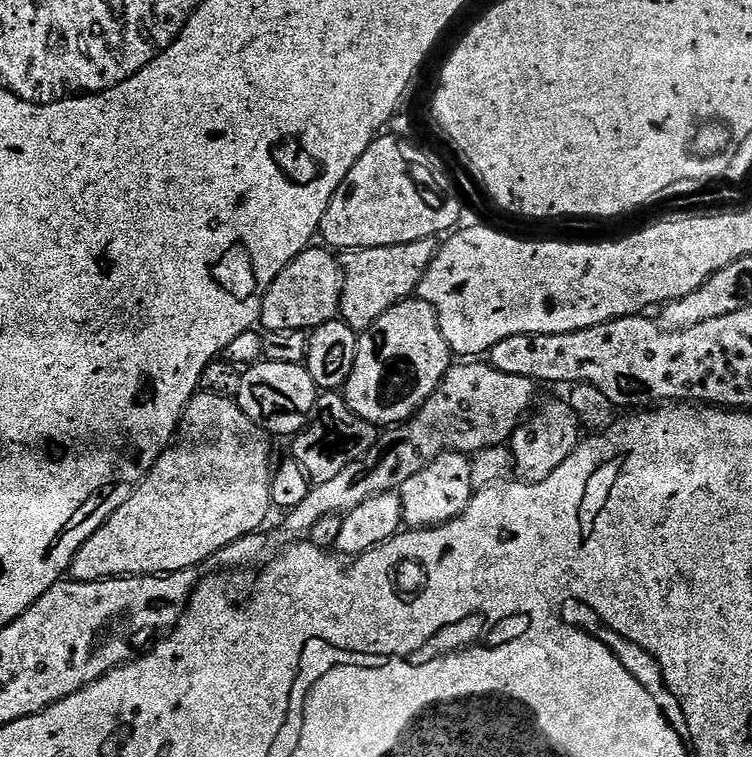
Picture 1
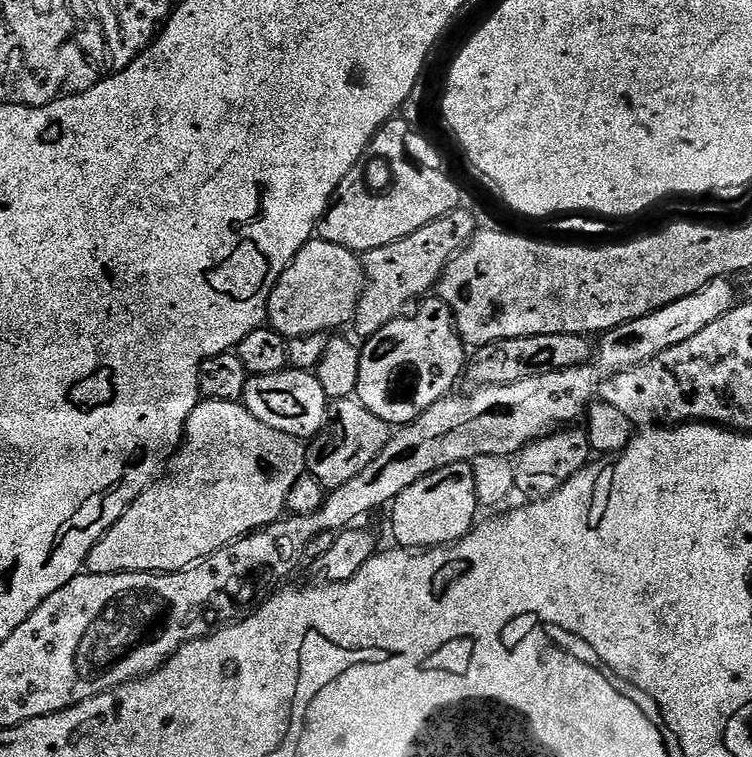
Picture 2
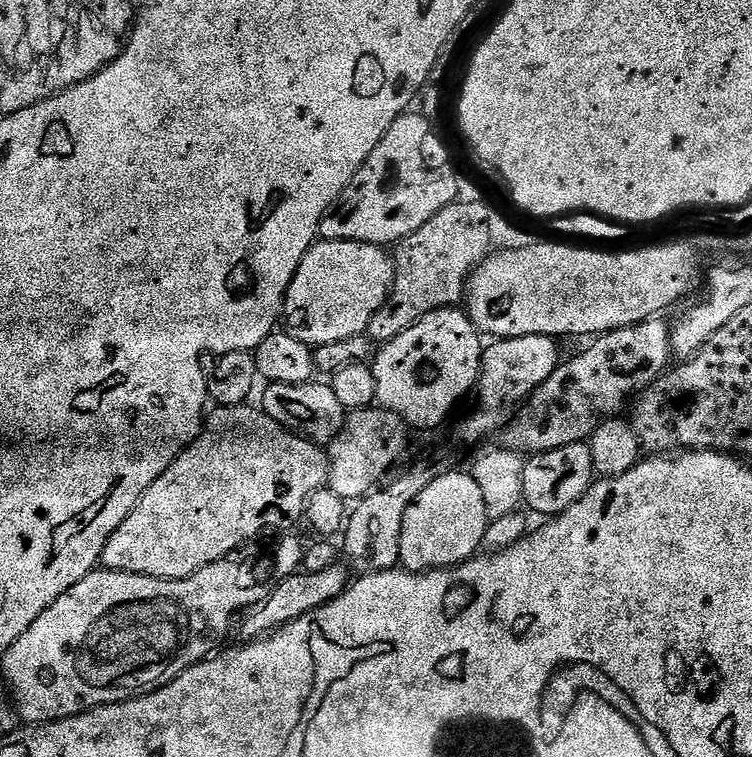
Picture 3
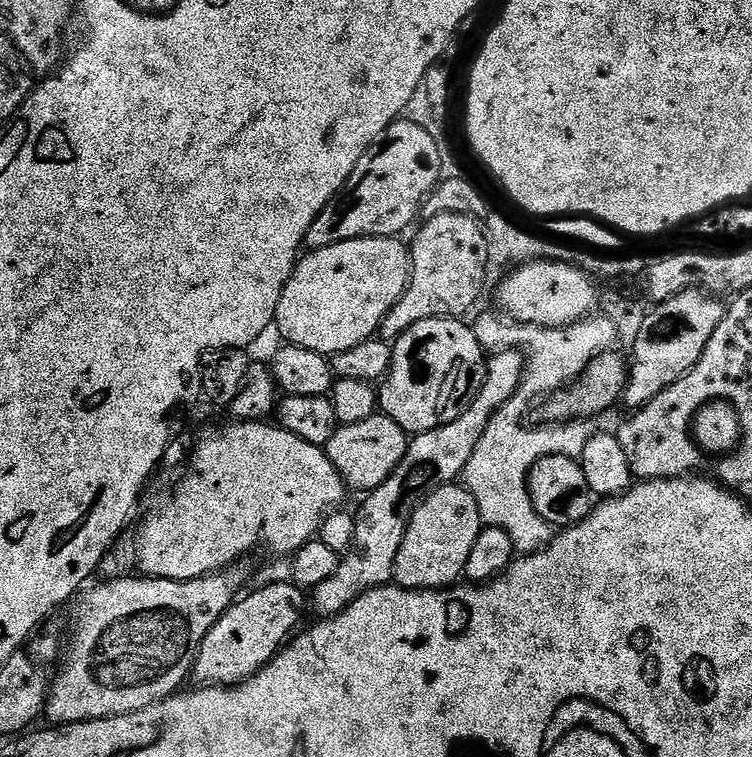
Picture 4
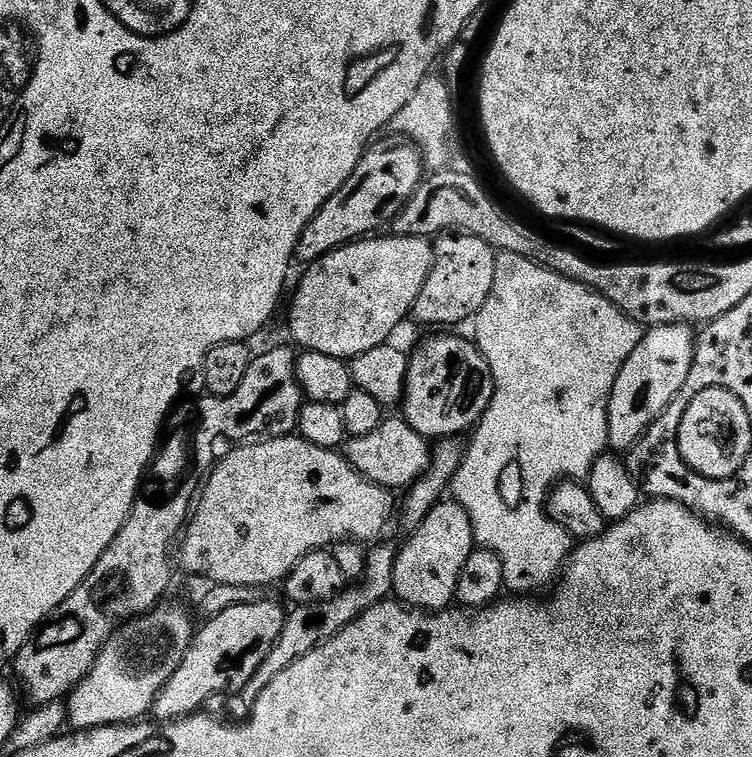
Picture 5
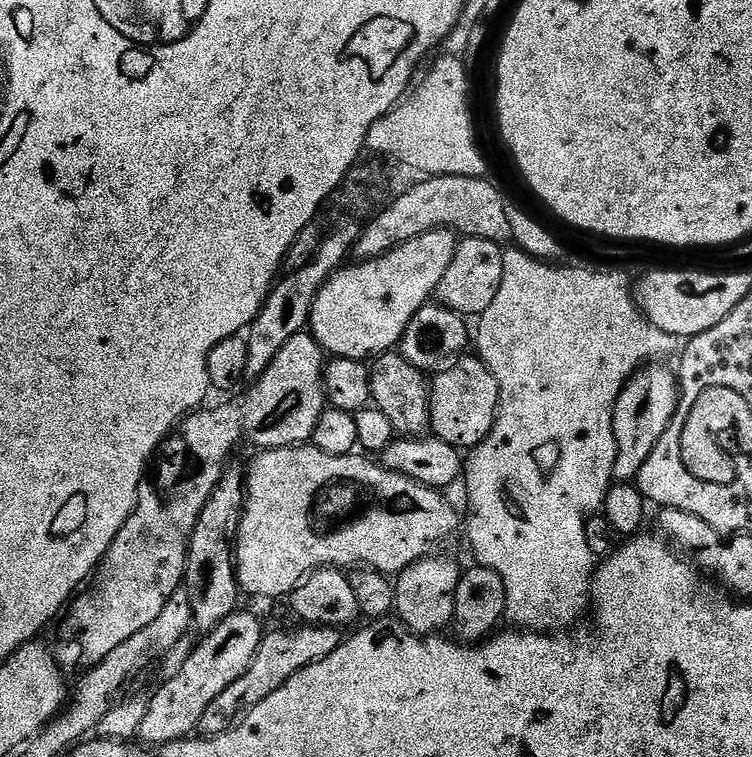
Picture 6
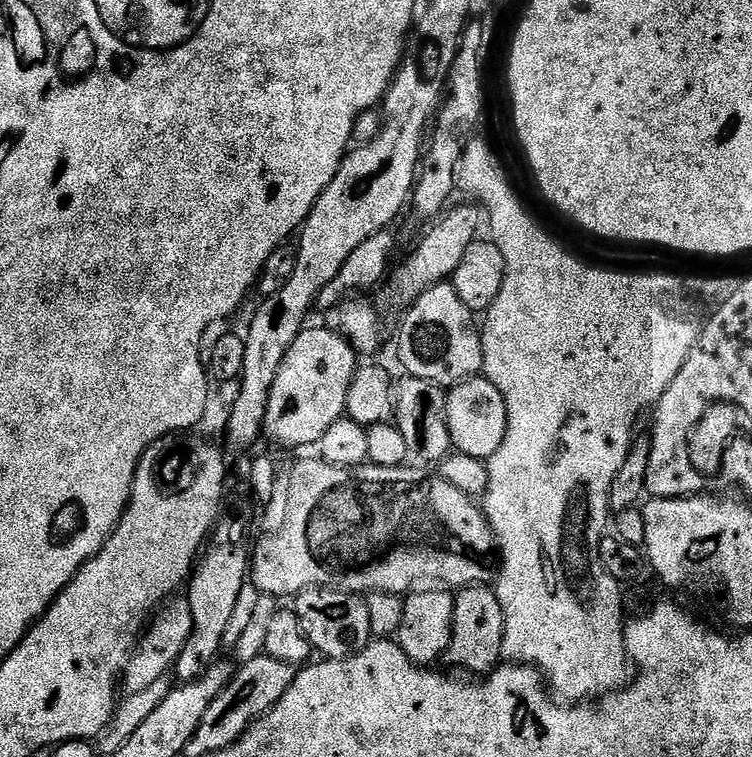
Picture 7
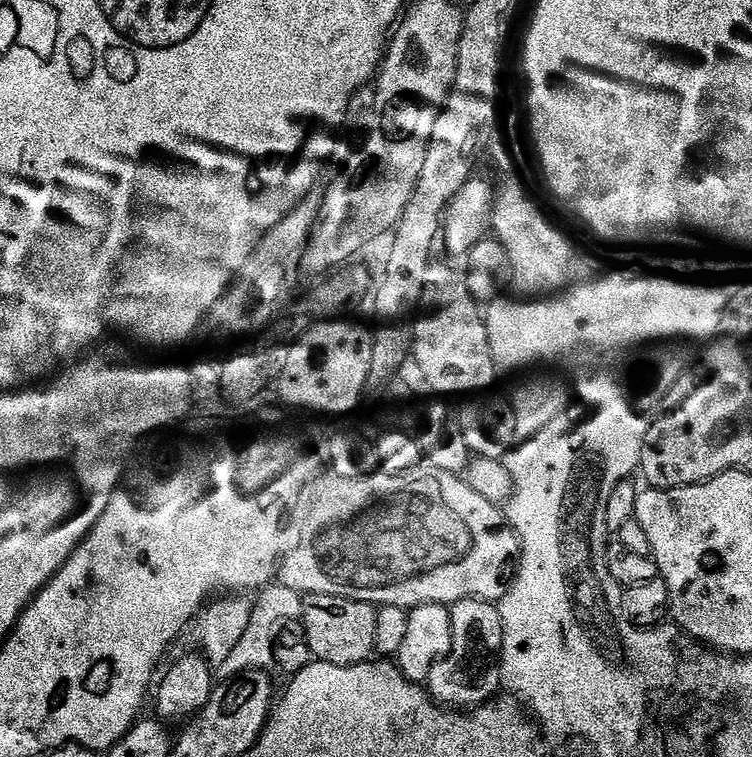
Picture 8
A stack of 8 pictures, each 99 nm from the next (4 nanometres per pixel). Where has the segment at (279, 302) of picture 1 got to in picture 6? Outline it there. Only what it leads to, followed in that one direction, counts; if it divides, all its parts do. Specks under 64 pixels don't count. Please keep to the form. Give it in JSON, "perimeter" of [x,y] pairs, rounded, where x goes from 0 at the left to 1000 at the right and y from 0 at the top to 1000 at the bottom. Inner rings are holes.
{"perimeter":[[[584,301],[566,309],[556,309],[556,314],[545,314],[545,320],[531,322],[524,330],[509,333],[496,343],[481,343],[455,351],[432,373],[418,399],[412,424],[415,445],[441,473],[489,478],[511,465],[523,464],[537,445],[540,431],[545,431],[545,420],[551,420],[551,415],[556,415],[556,410],[561,410],[561,404],[578,392],[598,346],[604,346],[608,321],[608,308],[594,301]]]}

